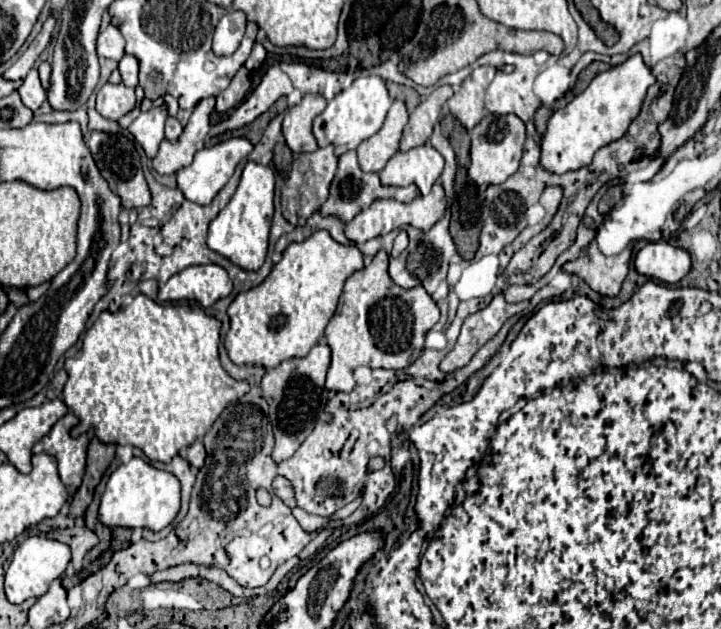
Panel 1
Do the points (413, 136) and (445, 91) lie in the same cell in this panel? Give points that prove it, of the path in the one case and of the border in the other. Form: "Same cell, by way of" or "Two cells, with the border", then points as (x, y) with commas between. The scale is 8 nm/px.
Same cell, by way of (418, 119)

